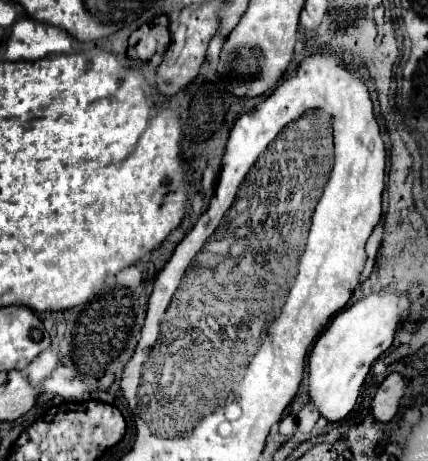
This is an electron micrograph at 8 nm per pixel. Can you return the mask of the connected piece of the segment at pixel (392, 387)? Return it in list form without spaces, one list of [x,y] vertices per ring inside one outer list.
[[[390,373],[378,387],[372,399],[374,419],[380,423],[388,423],[400,409],[400,399],[404,395],[404,379],[400,373]]]

